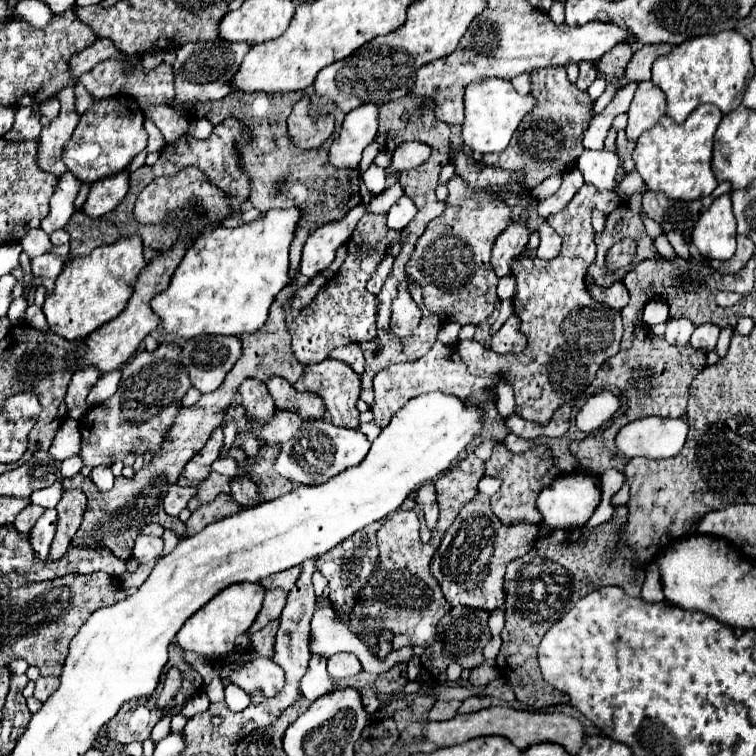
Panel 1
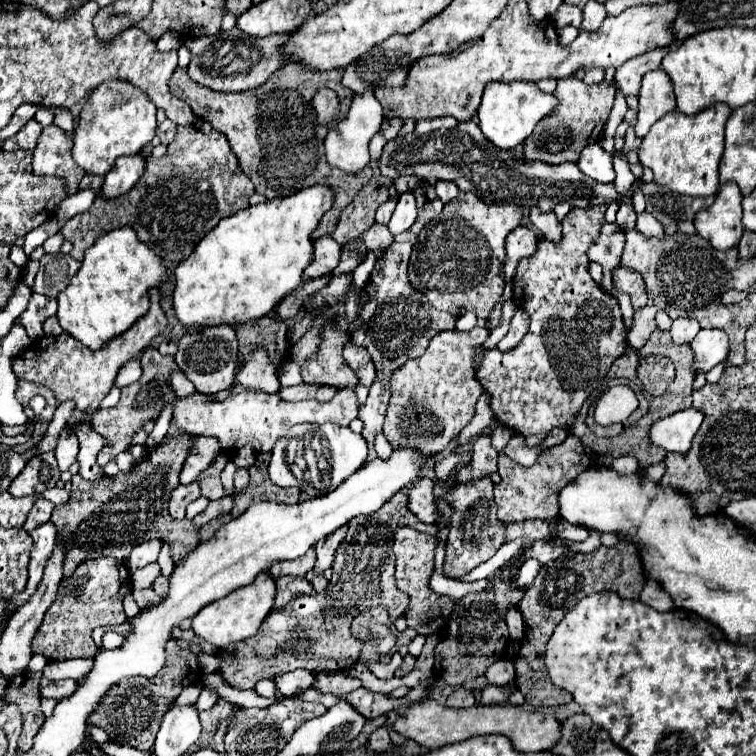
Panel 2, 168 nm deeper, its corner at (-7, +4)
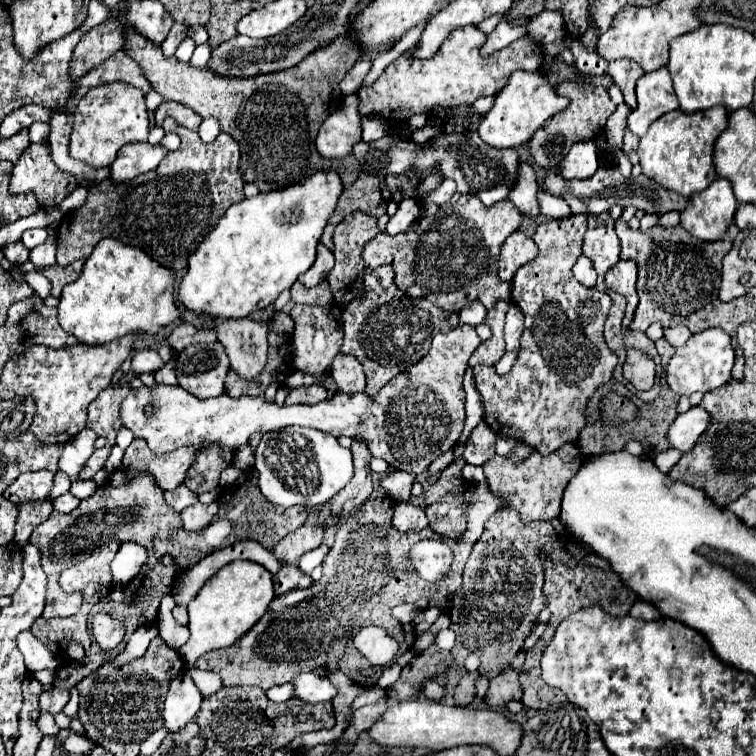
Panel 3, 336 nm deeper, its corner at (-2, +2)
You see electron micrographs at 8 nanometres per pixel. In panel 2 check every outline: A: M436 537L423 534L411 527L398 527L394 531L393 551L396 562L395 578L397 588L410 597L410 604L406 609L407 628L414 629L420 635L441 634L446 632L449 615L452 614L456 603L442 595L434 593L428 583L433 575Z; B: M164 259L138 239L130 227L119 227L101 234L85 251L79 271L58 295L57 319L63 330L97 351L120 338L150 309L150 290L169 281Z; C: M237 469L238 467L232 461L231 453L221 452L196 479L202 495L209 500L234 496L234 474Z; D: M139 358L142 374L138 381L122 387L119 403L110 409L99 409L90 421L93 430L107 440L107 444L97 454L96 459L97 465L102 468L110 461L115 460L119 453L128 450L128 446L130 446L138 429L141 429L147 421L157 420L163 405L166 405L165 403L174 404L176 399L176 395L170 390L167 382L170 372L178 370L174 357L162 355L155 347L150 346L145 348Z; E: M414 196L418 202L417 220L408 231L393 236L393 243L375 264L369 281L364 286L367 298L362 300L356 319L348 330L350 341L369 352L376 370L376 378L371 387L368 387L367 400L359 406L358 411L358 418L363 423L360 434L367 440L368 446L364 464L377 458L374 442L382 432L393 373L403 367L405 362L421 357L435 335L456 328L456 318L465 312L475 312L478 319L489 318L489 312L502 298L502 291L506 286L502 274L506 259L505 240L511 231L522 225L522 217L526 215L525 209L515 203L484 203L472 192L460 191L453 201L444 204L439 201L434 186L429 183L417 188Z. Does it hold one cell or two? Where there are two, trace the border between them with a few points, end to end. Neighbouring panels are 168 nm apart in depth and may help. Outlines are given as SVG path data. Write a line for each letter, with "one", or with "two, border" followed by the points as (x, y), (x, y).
A: one
B: one
C: two, border (230, 456), (220, 473), (220, 483), (226, 495)
D: one
E: two, border (444, 204), (416, 236), (409, 255), (407, 278), (437, 309), (449, 312), (455, 318)

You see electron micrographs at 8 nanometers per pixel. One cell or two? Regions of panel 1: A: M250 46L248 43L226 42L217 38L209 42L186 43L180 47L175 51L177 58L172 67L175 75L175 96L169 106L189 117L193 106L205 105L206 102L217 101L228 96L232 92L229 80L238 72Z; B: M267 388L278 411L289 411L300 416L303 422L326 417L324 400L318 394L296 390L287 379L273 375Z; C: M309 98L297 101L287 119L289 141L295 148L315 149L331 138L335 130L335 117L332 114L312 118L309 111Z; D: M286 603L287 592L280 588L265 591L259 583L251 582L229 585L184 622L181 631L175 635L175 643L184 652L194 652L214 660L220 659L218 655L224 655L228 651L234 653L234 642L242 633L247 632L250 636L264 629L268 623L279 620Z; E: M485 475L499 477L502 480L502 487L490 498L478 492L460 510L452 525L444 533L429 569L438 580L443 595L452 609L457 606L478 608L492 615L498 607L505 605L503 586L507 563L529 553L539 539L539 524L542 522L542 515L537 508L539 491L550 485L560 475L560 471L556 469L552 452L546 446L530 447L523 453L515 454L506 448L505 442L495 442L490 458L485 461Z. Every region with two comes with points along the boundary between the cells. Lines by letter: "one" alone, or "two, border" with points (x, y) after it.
A: one
B: one
C: one
D: two, border (265, 591), (261, 606), (247, 631)
E: two, border (490, 498), (493, 512), (503, 522), (515, 523), (520, 520), (527, 520), (538, 524)

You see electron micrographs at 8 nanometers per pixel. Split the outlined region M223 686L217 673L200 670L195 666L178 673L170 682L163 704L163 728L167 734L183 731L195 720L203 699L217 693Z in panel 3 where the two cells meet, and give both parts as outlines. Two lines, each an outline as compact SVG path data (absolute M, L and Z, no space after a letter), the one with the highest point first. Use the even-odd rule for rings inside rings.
M195 666L187 669L192 676L192 680L200 690L203 699L210 697L217 693L223 686L222 679L217 673L208 670L200 670Z
M190 672L178 673L170 682L163 704L163 728L167 730L167 734L179 733L190 721L195 720L202 701L200 690Z

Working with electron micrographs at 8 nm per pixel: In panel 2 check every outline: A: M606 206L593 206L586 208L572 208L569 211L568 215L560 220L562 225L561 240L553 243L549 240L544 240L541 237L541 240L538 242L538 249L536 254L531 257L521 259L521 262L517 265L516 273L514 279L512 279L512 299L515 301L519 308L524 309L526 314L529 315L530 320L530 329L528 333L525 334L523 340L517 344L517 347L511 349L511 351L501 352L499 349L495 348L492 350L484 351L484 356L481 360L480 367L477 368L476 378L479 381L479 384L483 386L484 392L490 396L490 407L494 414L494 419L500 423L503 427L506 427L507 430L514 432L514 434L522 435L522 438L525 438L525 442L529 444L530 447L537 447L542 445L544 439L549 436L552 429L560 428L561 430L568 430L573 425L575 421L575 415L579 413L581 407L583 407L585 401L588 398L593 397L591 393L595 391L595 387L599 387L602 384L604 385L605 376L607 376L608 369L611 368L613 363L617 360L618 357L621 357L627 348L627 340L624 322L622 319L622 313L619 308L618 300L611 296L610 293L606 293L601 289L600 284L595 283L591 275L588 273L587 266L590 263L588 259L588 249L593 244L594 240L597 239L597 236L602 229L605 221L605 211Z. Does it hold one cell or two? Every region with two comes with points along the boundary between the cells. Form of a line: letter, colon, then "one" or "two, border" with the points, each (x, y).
A: one

